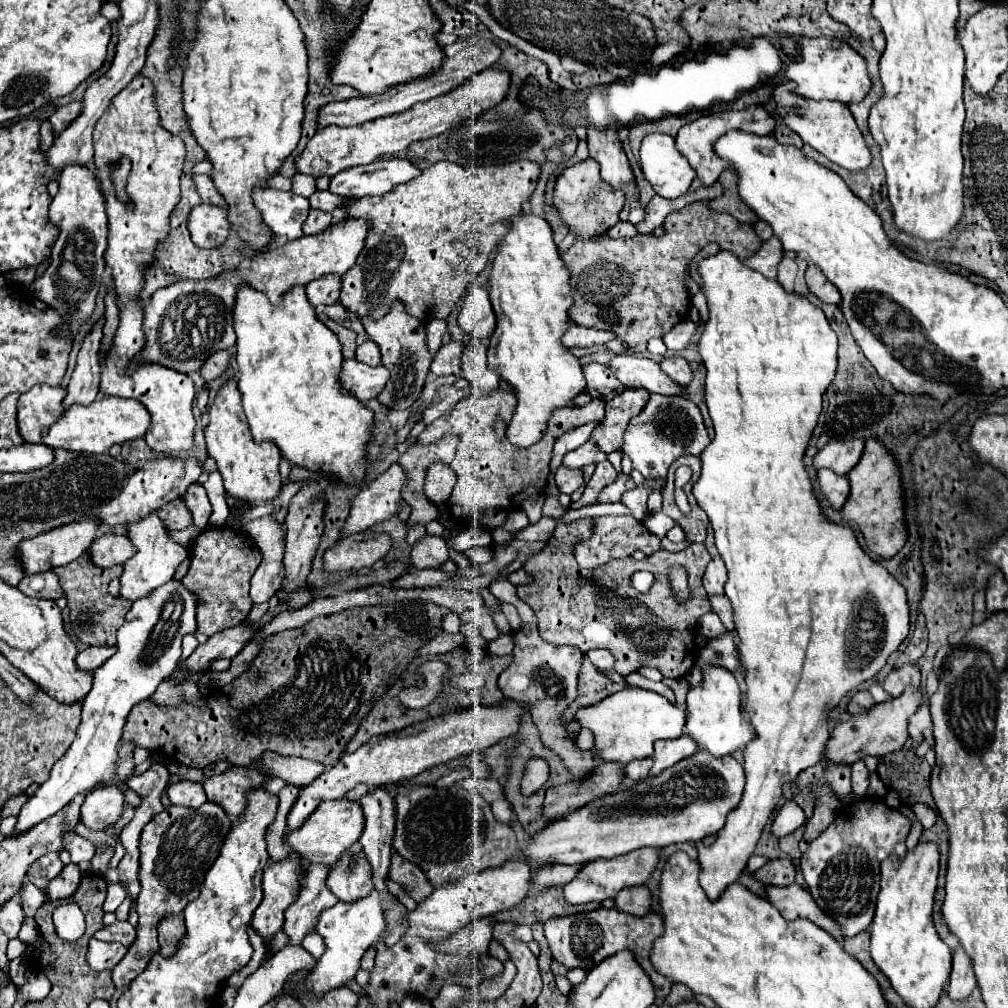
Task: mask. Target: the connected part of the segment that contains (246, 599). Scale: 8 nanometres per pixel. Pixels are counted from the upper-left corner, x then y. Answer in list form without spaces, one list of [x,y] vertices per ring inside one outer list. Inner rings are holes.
[[[206,527],[190,547],[190,569],[184,575],[182,583],[186,589],[196,593],[196,621],[198,631],[212,637],[218,631],[224,631],[232,625],[244,621],[252,609],[252,601],[248,595],[252,573],[258,569],[262,561],[262,553],[242,529],[224,527]]]

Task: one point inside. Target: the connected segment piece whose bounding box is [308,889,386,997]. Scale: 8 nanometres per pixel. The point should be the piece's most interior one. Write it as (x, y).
(349, 928)

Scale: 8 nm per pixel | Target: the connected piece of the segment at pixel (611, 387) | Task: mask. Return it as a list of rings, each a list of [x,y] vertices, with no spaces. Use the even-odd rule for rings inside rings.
[[[588,363],[582,369],[584,369],[584,377],[586,377],[586,393],[590,397],[594,397],[594,399],[612,399],[622,389],[618,379],[608,373],[606,365]]]

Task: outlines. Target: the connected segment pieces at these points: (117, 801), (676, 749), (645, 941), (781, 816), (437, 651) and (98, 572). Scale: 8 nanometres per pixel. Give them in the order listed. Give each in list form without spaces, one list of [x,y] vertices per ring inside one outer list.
[[[98,787],[86,795],[80,807],[80,821],[88,829],[106,829],[114,825],[124,809],[124,795],[118,787]]]
[[[682,735],[678,739],[668,739],[668,741],[656,741],[654,755],[652,755],[654,767],[650,769],[648,777],[654,777],[656,773],[662,773],[670,765],[694,755],[696,751],[698,751],[698,747],[688,735]]]
[[[596,909],[596,911],[588,911],[588,913],[580,913],[580,915],[568,915],[568,917],[558,917],[558,919],[548,919],[544,925],[544,935],[548,939],[548,947],[552,951],[552,957],[562,963],[566,969],[574,969],[574,967],[582,967],[582,969],[592,969],[598,963],[602,963],[606,957],[610,957],[610,953],[618,953],[618,951],[632,951],[636,961],[642,965],[642,969],[648,973],[656,997],[658,999],[666,999],[670,993],[672,983],[658,975],[652,969],[652,963],[648,959],[652,941],[656,937],[662,935],[662,919],[650,911],[644,917],[634,917],[628,913],[622,913],[618,909]]]
[[[792,783],[792,797],[778,809],[776,819],[774,819],[774,823],[772,823],[772,831],[774,831],[776,837],[782,837],[782,835],[786,833],[786,827],[788,827],[788,831],[792,833],[794,829],[798,829],[800,825],[806,823],[804,811],[798,807],[794,795],[796,795],[796,783]]]
[[[440,633],[436,639],[432,639],[430,643],[426,643],[426,645],[418,651],[418,655],[442,655],[442,653],[452,651],[452,649],[458,647],[458,645],[464,645],[464,643],[466,643],[464,633],[456,633],[456,635]]]
[[[82,555],[76,561],[52,571],[58,575],[60,587],[64,589],[64,595],[68,599],[70,625],[78,641],[82,641],[84,645],[116,645],[116,631],[120,629],[120,625],[124,625],[124,617],[130,609],[130,603],[112,597],[108,593],[108,583],[114,577],[120,577],[122,567],[116,565],[112,569],[100,569],[92,565],[92,559],[88,555]]]

